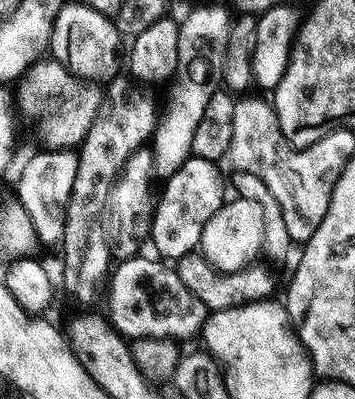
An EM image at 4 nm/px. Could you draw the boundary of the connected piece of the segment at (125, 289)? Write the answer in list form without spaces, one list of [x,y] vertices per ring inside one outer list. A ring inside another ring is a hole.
[[[130,256],[114,265],[109,276],[111,293],[107,296],[107,319],[120,336],[131,340],[140,340],[142,336],[170,338],[176,342],[191,340],[194,336],[196,339],[202,333],[209,309],[201,298],[193,298],[170,263],[151,256]]]

